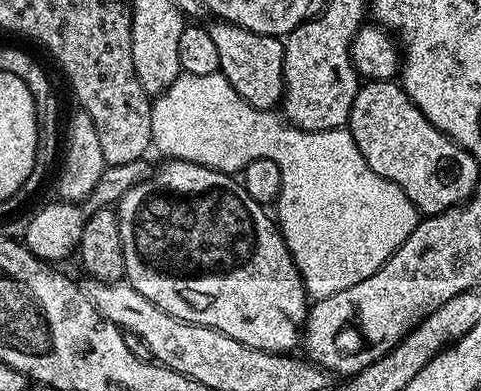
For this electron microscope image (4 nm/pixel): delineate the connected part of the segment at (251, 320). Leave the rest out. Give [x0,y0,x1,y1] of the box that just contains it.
[117,159,309,353]

